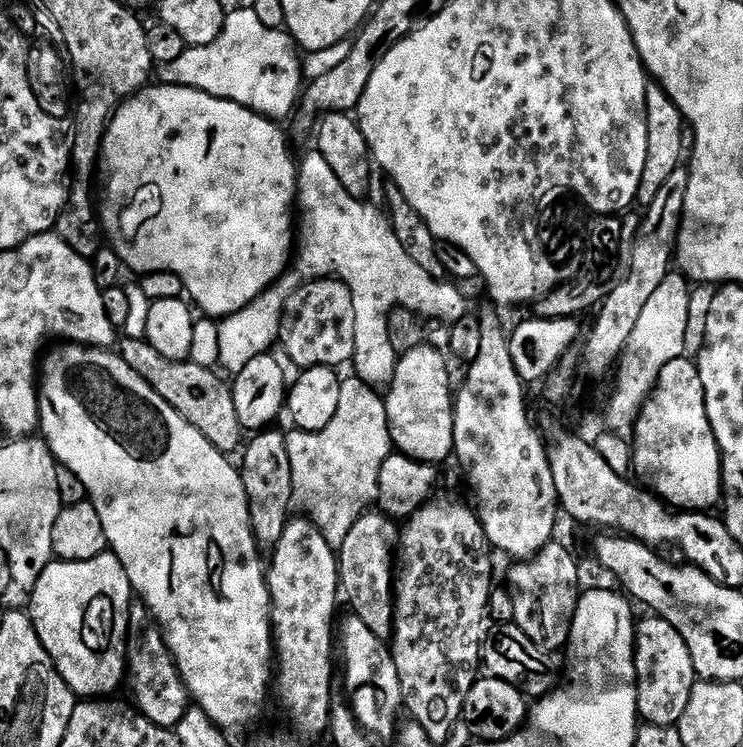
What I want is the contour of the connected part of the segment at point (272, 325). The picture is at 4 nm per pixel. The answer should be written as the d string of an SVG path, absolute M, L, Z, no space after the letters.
M312 150L312 153L303 161L302 159L298 164L298 247L294 252L294 259L291 261L290 267L285 271L284 275L272 285L271 288L267 288L263 294L258 298L254 298L254 302L250 302L242 310L238 310L234 314L223 317L219 321L220 329L216 332L216 344L220 347L220 364L225 368L229 374L235 374L246 370L246 366L249 362L254 362L254 358L271 353L274 345L279 341L280 328L284 325L284 307L286 302L293 294L296 293L296 289L301 284L308 284L311 280L327 280L329 278L335 278L345 284L350 290L350 294L354 298L354 314L356 315L356 330L358 333L358 343L356 345L356 355L354 357L355 375L359 376L362 382L366 382L369 386L377 390L384 390L391 385L394 374L396 373L396 361L398 355L396 354L394 347L390 344L390 333L387 329L388 318L398 307L409 308L412 312L415 312L421 318L427 318L427 316L433 316L436 320L456 320L452 322L460 322L464 315L468 312L468 304L464 301L464 296L459 292L457 285L452 282L448 284L440 284L441 282L437 277L426 274L426 270L422 270L422 266L418 266L418 262L414 262L414 258L410 258L410 254L406 254L406 250L402 246L402 242L398 242L398 234L394 234L392 229L392 222L388 219L387 215L383 211L380 212L372 204L367 204L367 199L352 196L342 186L342 182L338 182L338 174L334 174L334 170L330 170L330 165L327 164L326 158L322 158L322 154L318 150Z

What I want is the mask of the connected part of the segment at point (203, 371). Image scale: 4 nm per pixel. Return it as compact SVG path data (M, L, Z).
M121 339L118 354L130 370L138 370L138 374L150 382L152 389L162 394L162 398L166 398L166 402L170 402L170 406L174 406L174 410L178 410L178 414L182 414L186 422L197 428L218 451L232 454L236 447L241 447L242 429L238 422L238 410L234 410L231 387L227 383L224 385L210 369L203 368L203 363L162 358L162 354L158 354L147 339Z

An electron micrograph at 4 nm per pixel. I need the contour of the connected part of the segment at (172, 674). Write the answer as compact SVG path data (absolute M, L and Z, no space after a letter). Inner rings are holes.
M143 602L133 603L128 619L128 670L127 687L132 687L132 696L136 699L135 707L141 716L163 728L175 729L187 714L190 707L188 687L180 677L172 653L168 651L168 643L164 641L164 633L153 626L154 621L148 607Z

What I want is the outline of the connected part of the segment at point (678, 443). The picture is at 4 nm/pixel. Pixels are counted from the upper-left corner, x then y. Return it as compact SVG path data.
M681 358L664 367L652 395L636 417L635 432L634 472L665 504L686 512L708 512L721 503L720 447L706 414L706 398L695 359Z

